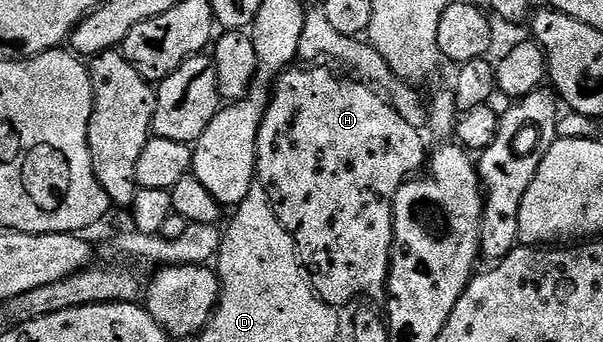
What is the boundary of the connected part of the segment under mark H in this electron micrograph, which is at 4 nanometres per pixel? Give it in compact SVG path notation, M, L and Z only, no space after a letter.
M292 65L278 75L275 86L271 90L271 99L265 111L264 120L257 137L256 151L256 179L270 193L270 205L274 205L274 213L278 221L294 237L296 254L299 255L301 264L312 281L312 288L331 307L344 309L347 303L369 295L376 299L385 294L388 285L388 270L392 264L392 210L398 189L409 177L415 176L426 163L426 144L420 136L420 129L413 127L404 117L400 116L388 100L375 87L369 86L359 78L343 79L335 75L324 65Z

